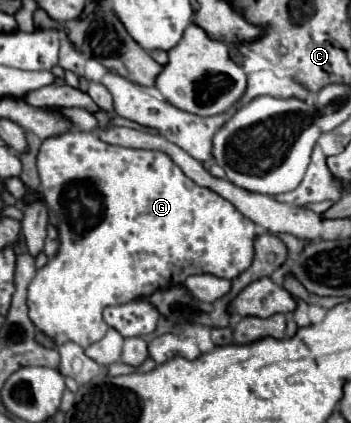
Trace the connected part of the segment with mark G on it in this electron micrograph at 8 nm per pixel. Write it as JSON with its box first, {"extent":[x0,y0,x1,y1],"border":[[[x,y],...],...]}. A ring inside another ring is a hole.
{"extent":[27,132,255,348],"border":[[[65,132],[43,140],[37,168],[41,178],[39,190],[51,210],[49,222],[59,232],[59,250],[31,280],[27,306],[33,324],[51,336],[57,346],[71,340],[87,348],[101,340],[109,330],[103,320],[103,310],[109,304],[147,298],[155,290],[183,284],[193,274],[213,274],[233,280],[253,262],[255,224],[217,192],[197,186],[159,150],[111,146],[89,132]]]}

